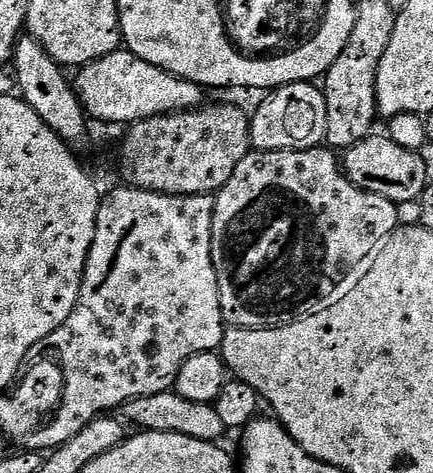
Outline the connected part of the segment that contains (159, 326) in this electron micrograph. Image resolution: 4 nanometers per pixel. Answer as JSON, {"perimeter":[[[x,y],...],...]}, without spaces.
{"perimeter":[[[120,186],[113,193],[106,195],[101,202],[101,209],[97,215],[97,229],[93,245],[89,251],[89,257],[85,263],[85,277],[81,279],[81,296],[77,299],[75,310],[67,318],[63,326],[59,326],[48,336],[45,346],[53,350],[59,366],[63,369],[65,384],[61,396],[61,403],[54,413],[50,424],[44,425],[37,434],[39,444],[44,451],[54,451],[67,444],[69,440],[86,428],[92,420],[98,419],[108,408],[120,409],[122,404],[127,404],[137,398],[163,394],[170,391],[177,383],[177,375],[187,362],[195,354],[204,352],[217,352],[225,340],[227,325],[225,315],[221,309],[221,295],[219,294],[219,282],[217,271],[213,265],[211,254],[211,238],[213,237],[213,206],[215,203],[212,195],[203,196],[164,196],[158,192],[148,192],[142,188],[132,186]]]}

